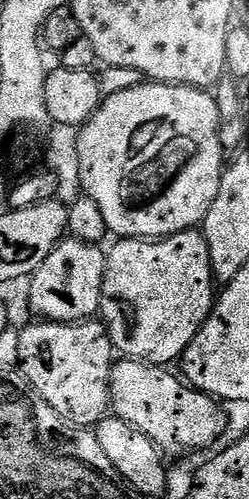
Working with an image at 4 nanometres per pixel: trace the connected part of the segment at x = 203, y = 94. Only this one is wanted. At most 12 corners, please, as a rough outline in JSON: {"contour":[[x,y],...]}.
{"contour":[[143,81],[77,133],[77,178],[114,236],[200,228],[219,109]]}

